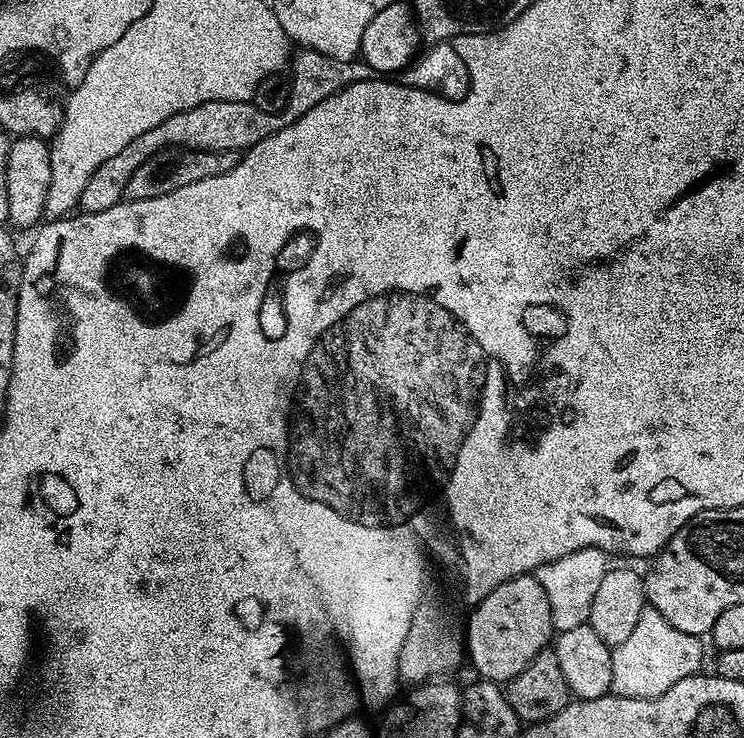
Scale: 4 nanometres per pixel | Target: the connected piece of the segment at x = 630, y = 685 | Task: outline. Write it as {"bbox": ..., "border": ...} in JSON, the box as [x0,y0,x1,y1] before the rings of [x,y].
{"bbox":[611,605,704,697],"border":[[[645,605],[633,633],[612,651],[611,693],[622,697],[660,697],[682,678],[701,671],[704,658],[702,644],[699,637],[675,630],[658,610],[652,605]]]}

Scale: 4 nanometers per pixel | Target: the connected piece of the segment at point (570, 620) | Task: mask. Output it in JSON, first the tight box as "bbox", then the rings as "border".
{"bbox":[534,548,610,633],"border":[[[583,548],[574,550],[574,554],[566,554],[566,558],[554,558],[554,562],[546,562],[536,568],[534,575],[542,590],[546,590],[552,626],[557,633],[574,630],[574,626],[588,623],[590,605],[594,603],[598,586],[602,578],[606,578],[610,567],[608,560],[609,553],[600,548]]]}

